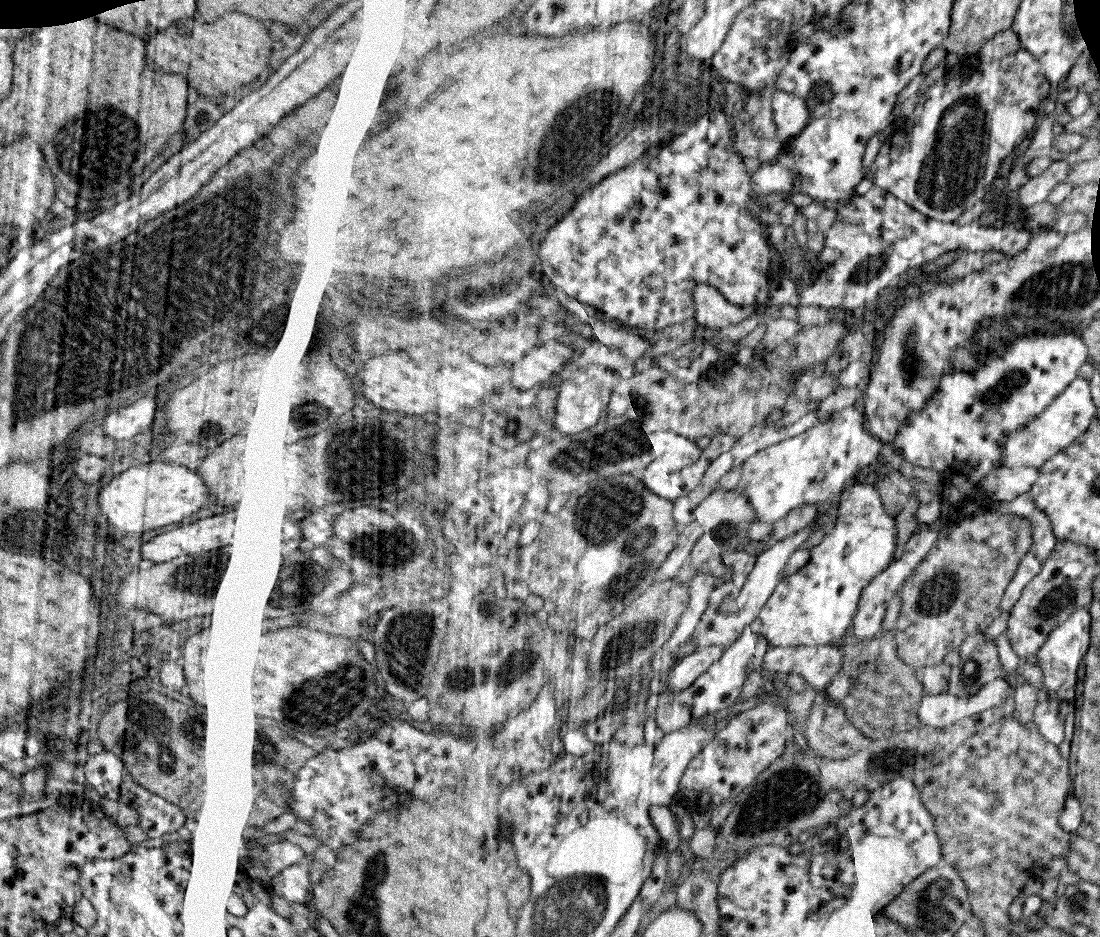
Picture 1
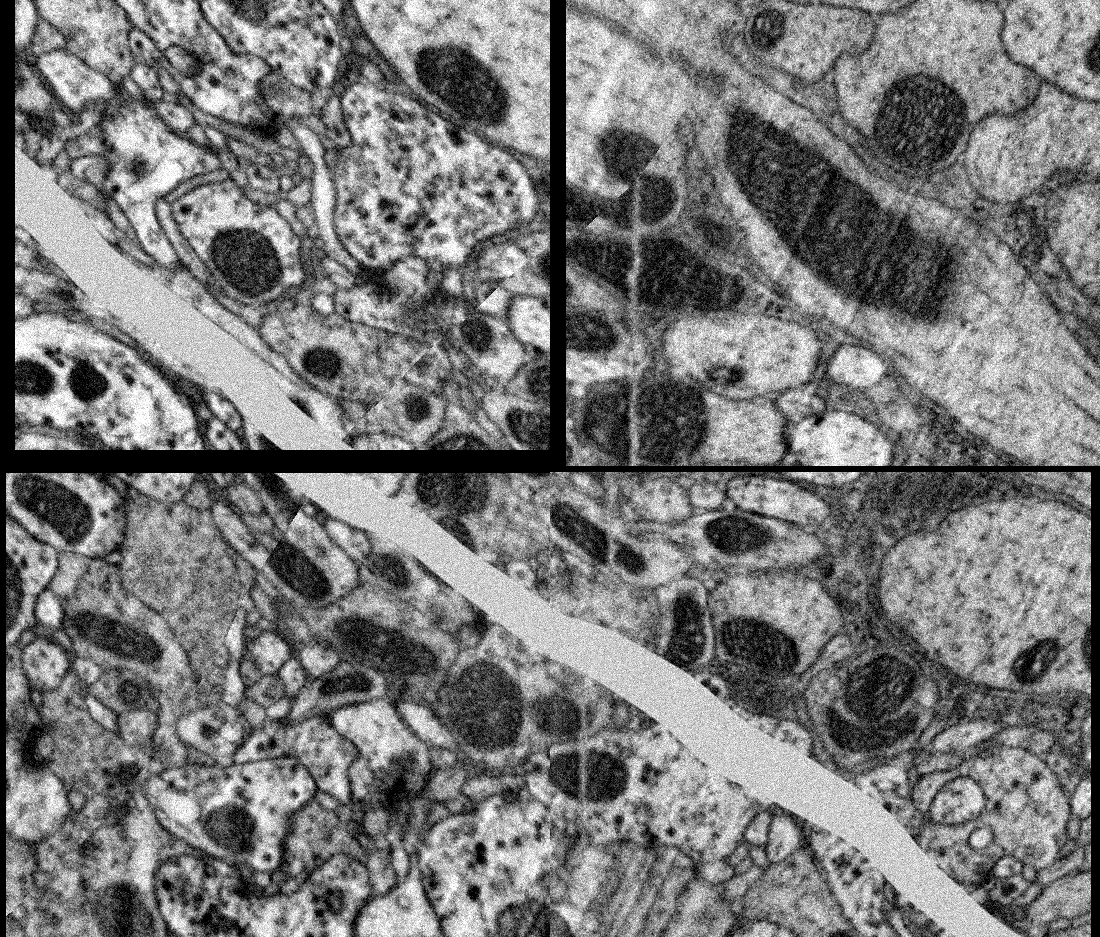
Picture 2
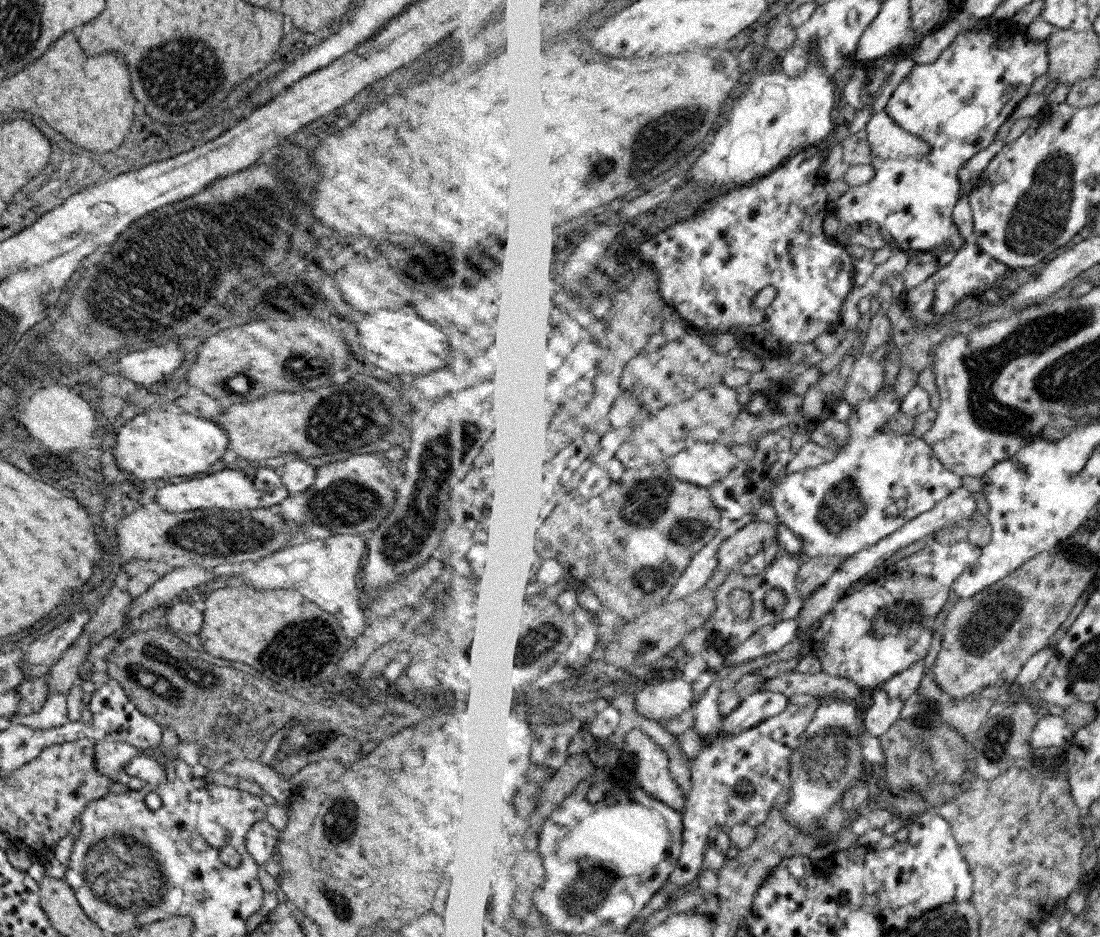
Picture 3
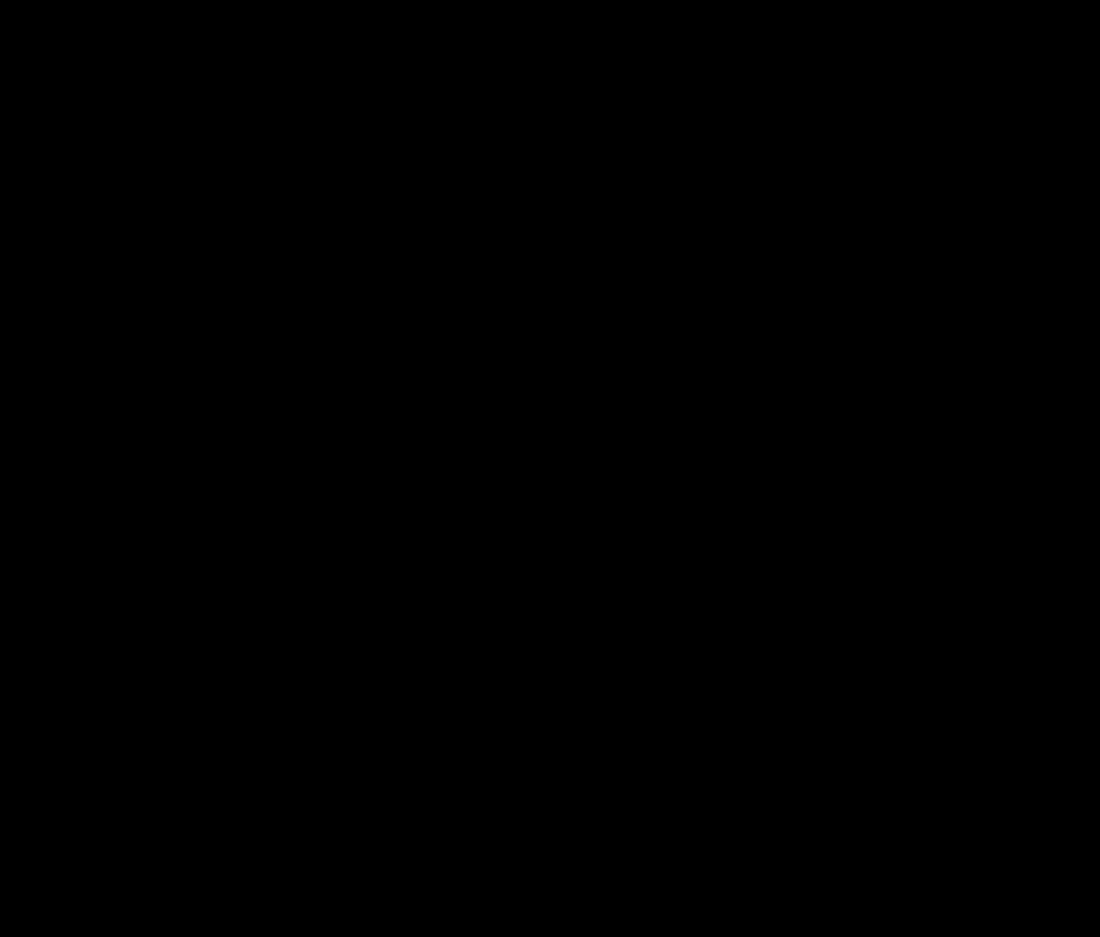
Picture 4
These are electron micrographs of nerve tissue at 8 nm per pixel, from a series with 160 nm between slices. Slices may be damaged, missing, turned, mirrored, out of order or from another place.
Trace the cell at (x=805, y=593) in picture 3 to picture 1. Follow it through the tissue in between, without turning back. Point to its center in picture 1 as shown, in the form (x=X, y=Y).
(x=796, y=521)

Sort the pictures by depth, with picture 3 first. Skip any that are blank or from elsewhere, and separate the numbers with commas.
3, 1, 2

